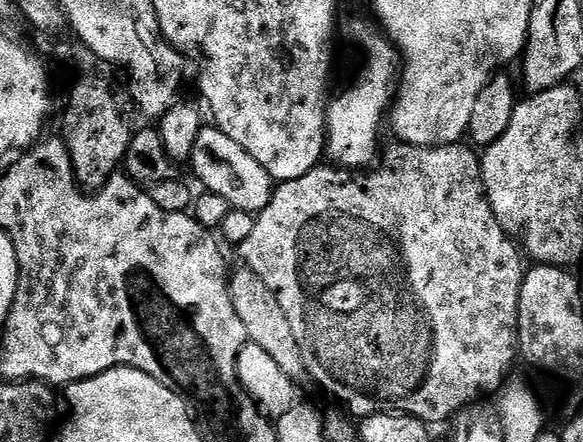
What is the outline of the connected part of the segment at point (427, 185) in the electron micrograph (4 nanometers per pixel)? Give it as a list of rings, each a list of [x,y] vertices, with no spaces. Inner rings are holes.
[[[455,142],[454,144],[446,144],[445,146],[426,146],[423,148],[408,146],[407,148],[400,148],[404,150],[390,155],[388,163],[385,166],[377,165],[375,168],[365,169],[361,173],[364,174],[361,178],[348,178],[349,171],[344,168],[333,168],[328,164],[318,165],[310,172],[306,172],[306,176],[298,176],[298,180],[279,183],[273,189],[270,204],[266,204],[266,208],[256,215],[254,232],[238,247],[238,254],[244,257],[243,265],[247,269],[258,272],[258,276],[262,276],[266,288],[270,288],[270,292],[274,292],[278,304],[282,304],[282,312],[286,312],[286,320],[290,323],[290,329],[294,331],[294,340],[298,340],[298,352],[302,352],[302,360],[304,361],[307,377],[309,379],[312,377],[326,393],[333,394],[342,405],[348,406],[349,412],[347,411],[347,413],[349,415],[356,414],[355,416],[359,416],[360,418],[368,418],[372,414],[409,414],[429,424],[444,422],[451,414],[458,413],[463,406],[470,405],[479,394],[484,394],[487,390],[493,390],[493,392],[499,391],[506,381],[506,375],[504,373],[511,368],[512,361],[517,361],[518,300],[522,292],[522,280],[526,273],[526,265],[524,266],[525,259],[522,257],[521,247],[505,234],[502,227],[498,224],[494,212],[490,208],[490,200],[486,196],[484,185],[482,184],[480,154],[471,145],[468,145],[469,147],[464,145],[460,142]]]

